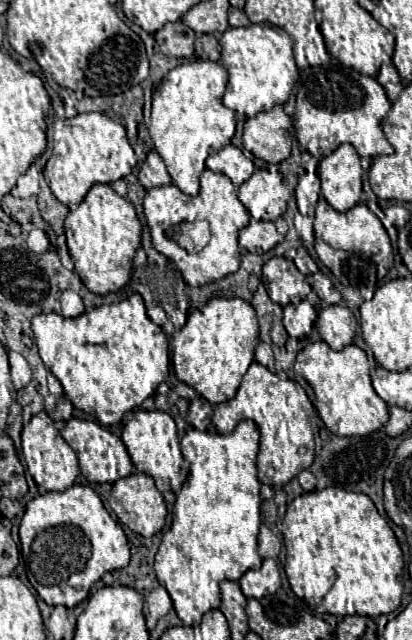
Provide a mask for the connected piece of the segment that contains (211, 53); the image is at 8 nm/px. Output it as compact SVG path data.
M213 34L197 36L197 40L195 40L195 56L197 58L217 62L219 60L219 52L221 52L221 46L219 46L219 42L217 42L217 38Z

